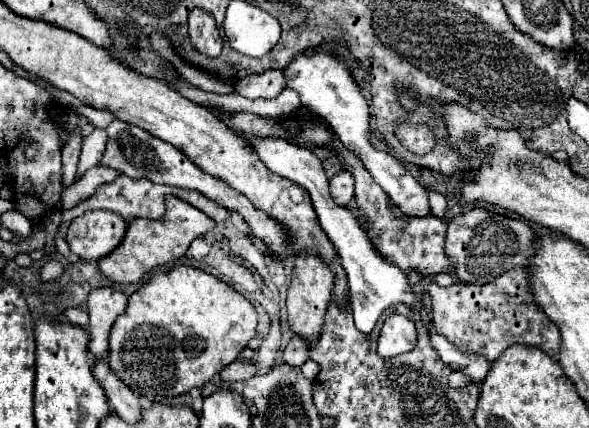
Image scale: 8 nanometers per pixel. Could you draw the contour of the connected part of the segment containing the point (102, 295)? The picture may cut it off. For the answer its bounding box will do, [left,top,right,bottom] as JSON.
[88,288,128,360]

